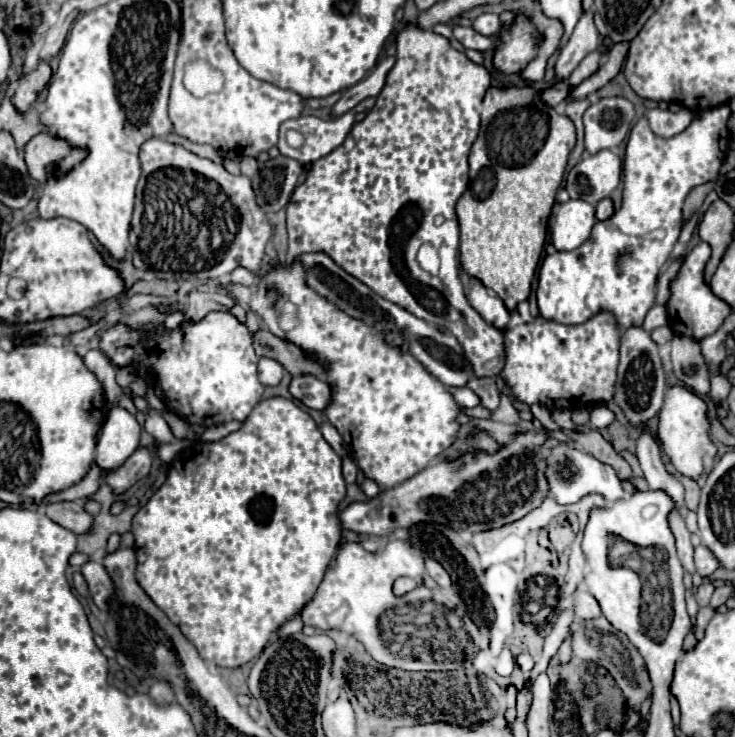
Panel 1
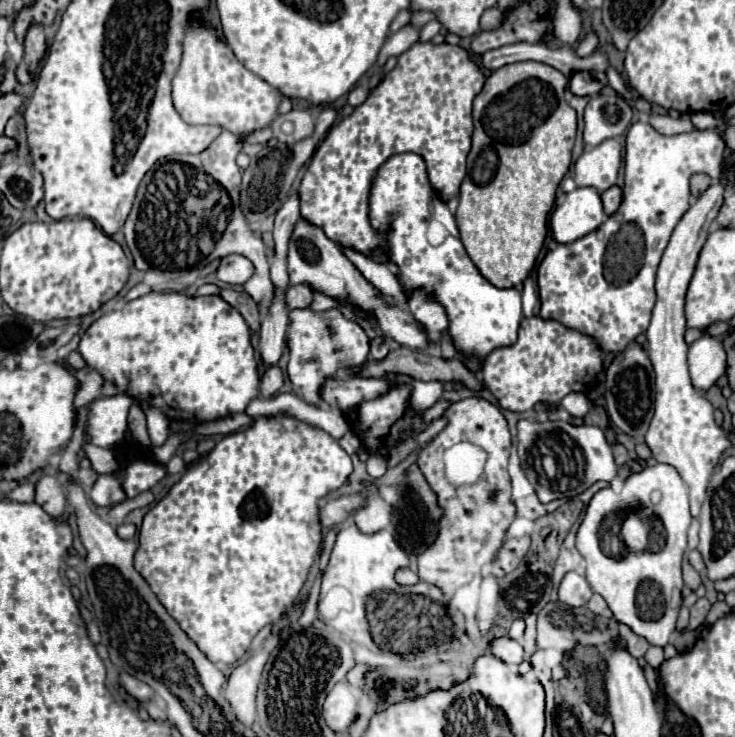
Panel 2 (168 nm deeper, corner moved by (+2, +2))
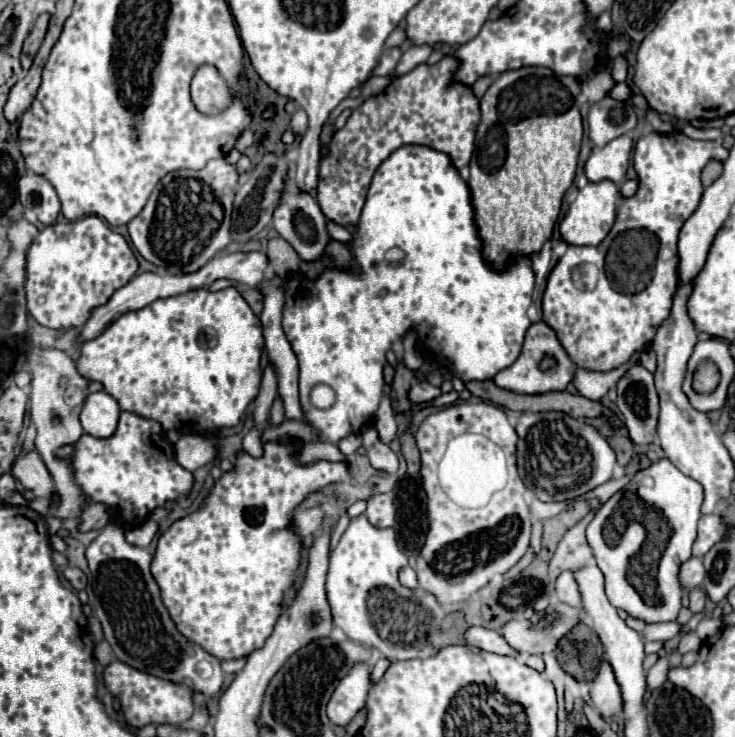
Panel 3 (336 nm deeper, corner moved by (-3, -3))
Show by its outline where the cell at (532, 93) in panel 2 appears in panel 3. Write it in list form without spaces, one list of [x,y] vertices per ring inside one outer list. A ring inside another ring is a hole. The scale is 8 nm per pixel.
[[[522,67],[496,77],[480,99],[482,121],[476,131],[476,151],[470,161],[470,189],[476,221],[484,243],[484,257],[494,267],[502,267],[512,255],[534,255],[550,239],[566,189],[576,175],[578,151],[582,143],[582,117],[576,105],[580,81],[556,75],[546,67]]]

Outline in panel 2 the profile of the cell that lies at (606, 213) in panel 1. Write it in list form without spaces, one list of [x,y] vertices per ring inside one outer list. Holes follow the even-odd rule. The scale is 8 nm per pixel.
[[[611,186],[609,190],[605,190],[605,192],[601,194],[601,200],[603,200],[603,210],[605,210],[605,214],[611,216],[611,214],[619,208],[619,204],[621,204],[621,190],[619,190],[617,186]]]

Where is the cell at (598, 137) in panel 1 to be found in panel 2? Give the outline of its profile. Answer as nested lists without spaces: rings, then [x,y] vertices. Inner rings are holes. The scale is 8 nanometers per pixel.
[[[595,94],[585,106],[583,140],[599,146],[603,140],[621,136],[631,122],[631,108],[619,94]]]

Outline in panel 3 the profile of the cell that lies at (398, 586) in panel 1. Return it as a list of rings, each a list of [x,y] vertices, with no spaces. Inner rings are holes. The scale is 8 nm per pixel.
[[[410,565],[402,567],[398,577],[400,577],[400,583],[402,583],[404,587],[408,587],[408,589],[414,589],[414,587],[418,587],[418,583],[416,583],[416,573],[414,573],[414,569],[412,569]]]

